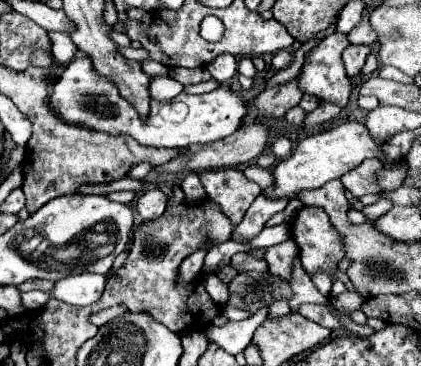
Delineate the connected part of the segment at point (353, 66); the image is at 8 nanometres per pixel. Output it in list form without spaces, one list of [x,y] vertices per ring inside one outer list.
[[[347,46],[343,50],[343,62],[349,76],[357,76],[361,72],[367,54],[369,54],[369,46]]]

